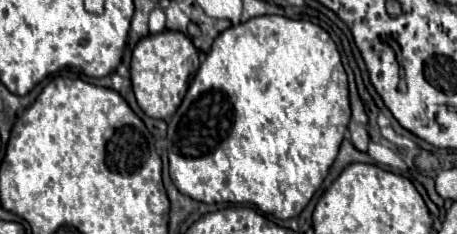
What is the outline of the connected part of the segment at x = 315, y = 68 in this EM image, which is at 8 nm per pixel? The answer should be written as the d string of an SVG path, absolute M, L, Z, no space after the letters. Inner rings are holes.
M255 16L247 20L245 24L235 24L229 26L225 32L221 32L211 50L207 60L201 64L197 70L181 106L177 112L169 118L169 128L167 128L167 152L169 152L169 172L173 184L179 188L181 194L191 196L193 200L199 202L231 202L231 204L253 204L257 206L263 214L271 214L275 218L293 218L297 216L313 198L321 182L325 180L331 164L337 158L339 146L343 142L343 134L347 130L347 124L351 120L351 104L349 104L349 84L347 84L347 74L341 62L341 54L331 40L331 36L317 24L309 20L291 20L287 16Z

